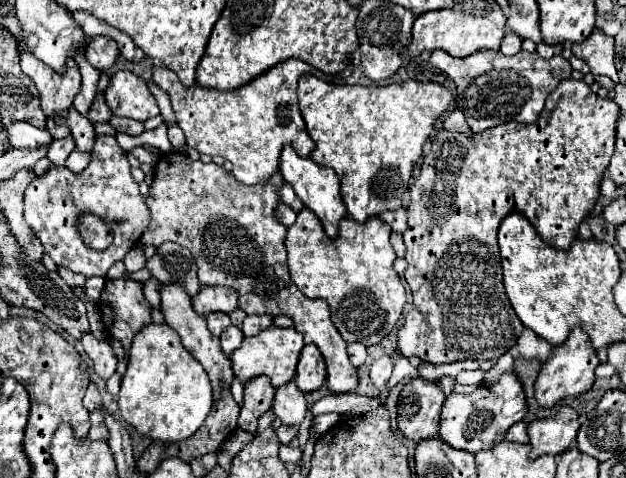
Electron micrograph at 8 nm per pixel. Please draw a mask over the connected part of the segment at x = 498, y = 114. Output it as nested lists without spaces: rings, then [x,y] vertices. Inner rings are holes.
[[[482,49],[464,59],[450,57],[446,51],[432,51],[430,63],[444,71],[456,83],[456,107],[464,113],[470,129],[480,133],[488,127],[506,123],[506,121],[522,121],[534,123],[540,115],[544,101],[552,89],[562,79],[568,79],[572,73],[572,65],[564,57],[542,59],[538,53],[520,51],[516,55],[504,55],[500,51]]]

